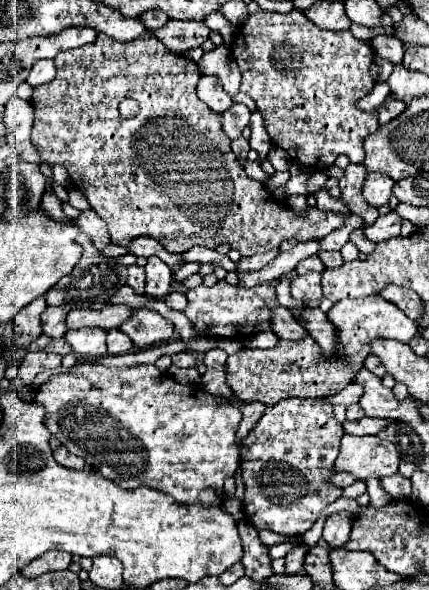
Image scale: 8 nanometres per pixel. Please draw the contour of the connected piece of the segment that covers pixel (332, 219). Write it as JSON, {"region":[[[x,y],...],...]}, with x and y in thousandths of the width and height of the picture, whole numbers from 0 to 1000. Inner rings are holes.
{"region":[[[352,56],[329,59],[329,66],[315,66],[310,73],[273,73],[268,66],[254,66],[245,59],[226,59],[221,73],[179,80],[170,86],[152,86],[142,93],[128,97],[128,110],[133,110],[133,131],[119,141],[91,144],[77,154],[72,164],[72,178],[82,188],[82,205],[77,205],[77,219],[72,219],[72,242],[82,246],[91,266],[100,276],[114,280],[147,280],[166,300],[166,307],[179,314],[184,324],[193,324],[193,331],[203,334],[212,354],[240,368],[254,381],[254,398],[259,398],[259,412],[268,415],[291,415],[301,412],[301,405],[315,402],[357,402],[366,408],[375,408],[375,415],[394,425],[394,429],[431,429],[436,422],[445,422],[450,415],[469,415],[469,419],[487,419],[501,422],[506,415],[538,415],[543,422],[552,422],[562,432],[590,432],[599,425],[622,425],[636,419],[650,419],[655,408],[664,405],[692,405],[692,408],[730,408],[730,405],[753,405],[758,398],[767,398],[772,392],[790,388],[804,381],[809,364],[804,361],[781,361],[781,358],[748,358],[739,351],[720,351],[706,361],[688,361],[678,351],[669,347],[650,347],[646,337],[627,327],[627,320],[618,324],[613,310],[590,307],[585,300],[576,300],[566,280],[552,273],[548,259],[538,256],[538,236],[515,222],[515,195],[492,188],[459,161],[455,161],[455,144],[459,134],[469,131],[459,110],[441,100],[431,100],[427,93],[413,93],[403,86],[394,86],[375,69],[366,69]],[[291,164],[310,164],[324,175],[324,192],[305,202],[287,202],[277,195],[277,175]]]}

